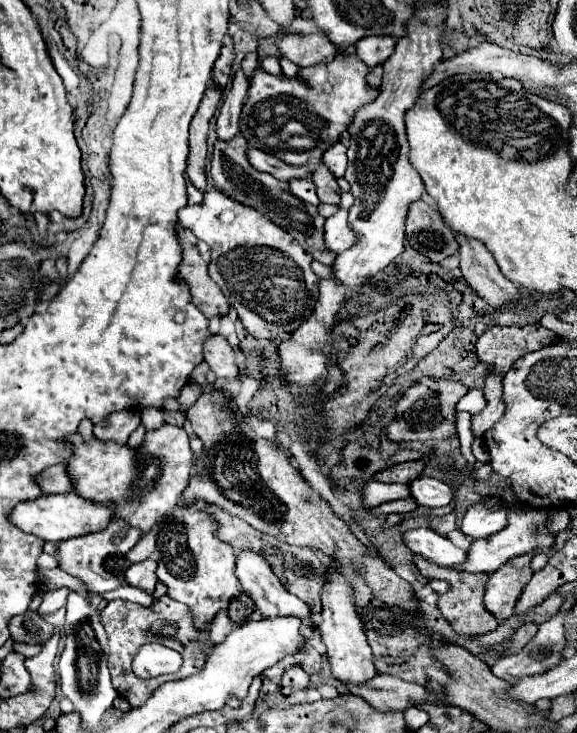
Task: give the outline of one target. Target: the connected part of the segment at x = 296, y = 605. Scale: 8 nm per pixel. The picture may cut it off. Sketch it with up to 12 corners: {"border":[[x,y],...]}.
{"border":[[237,551],[235,575],[263,617],[295,615],[311,639],[309,607],[261,553]]}

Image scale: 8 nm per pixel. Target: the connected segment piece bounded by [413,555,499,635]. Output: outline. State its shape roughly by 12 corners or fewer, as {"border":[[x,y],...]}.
{"border":[[413,563],[427,579],[451,583],[439,611],[461,635],[493,631],[499,619],[483,605],[487,573]]}

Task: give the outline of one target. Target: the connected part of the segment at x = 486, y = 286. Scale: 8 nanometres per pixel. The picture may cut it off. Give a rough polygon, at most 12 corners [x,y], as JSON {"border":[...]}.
{"border":[[457,235],[461,271],[493,307],[519,299],[481,241]]}

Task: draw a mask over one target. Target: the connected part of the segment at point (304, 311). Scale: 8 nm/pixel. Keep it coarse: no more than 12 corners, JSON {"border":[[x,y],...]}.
{"border":[[209,189],[177,223],[253,337],[293,333],[317,275],[299,241]]}

